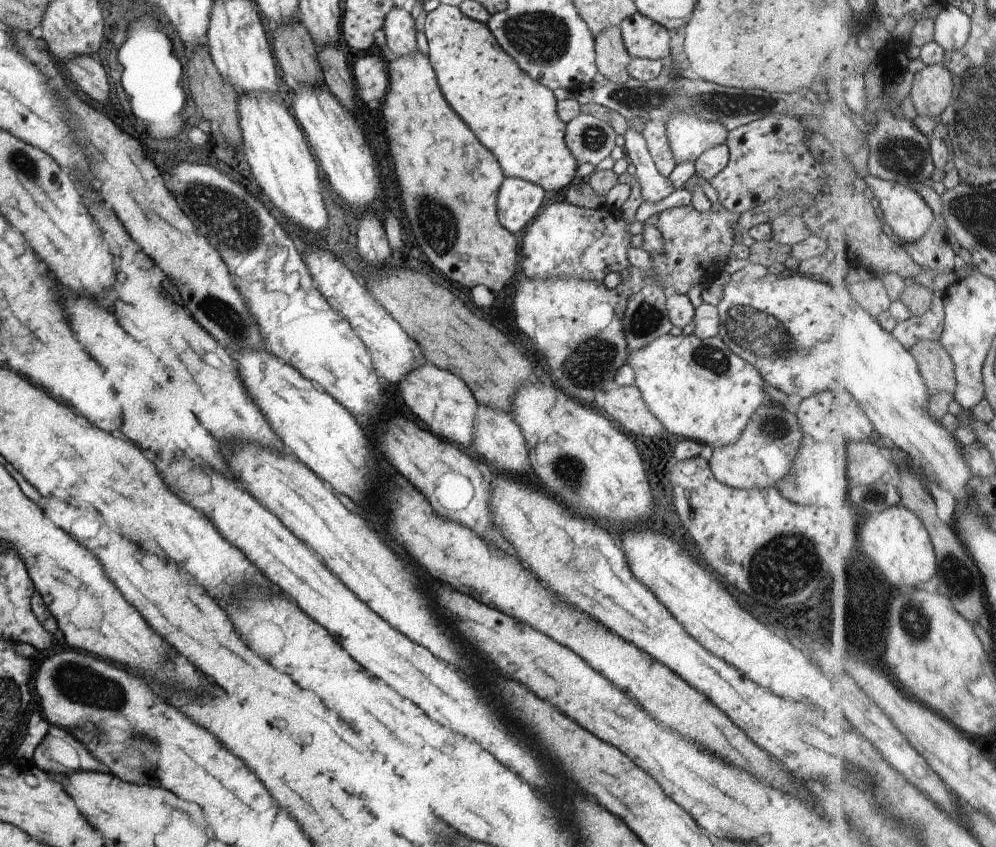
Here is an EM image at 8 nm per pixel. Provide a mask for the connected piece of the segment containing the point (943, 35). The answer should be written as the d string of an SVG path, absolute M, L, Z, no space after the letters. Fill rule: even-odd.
M948 3L947 8L937 18L935 40L949 52L959 51L969 44L974 27L973 15L970 16L962 8Z

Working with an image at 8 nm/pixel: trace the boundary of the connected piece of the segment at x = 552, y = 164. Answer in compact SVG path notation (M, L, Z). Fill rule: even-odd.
M440 4L426 16L429 60L448 105L466 122L476 139L498 160L505 178L532 182L545 192L565 192L576 177L578 160L566 144L566 123L557 114L558 100L550 88L532 80L498 44L487 24L464 16L459 7Z

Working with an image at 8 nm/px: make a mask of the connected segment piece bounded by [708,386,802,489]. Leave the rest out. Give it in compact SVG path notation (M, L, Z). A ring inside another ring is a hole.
M766 386L765 401L757 411L754 411L739 439L735 443L713 449L714 452L708 462L716 480L734 488L762 489L772 486L780 476L784 476L802 440L802 429L794 416L796 408L792 406L794 402L786 400L786 396L780 390ZM766 460L788 460L788 462L784 466L778 466L778 464L768 464Z

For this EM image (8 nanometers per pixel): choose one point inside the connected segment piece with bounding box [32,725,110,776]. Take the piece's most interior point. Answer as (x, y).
(59, 752)

